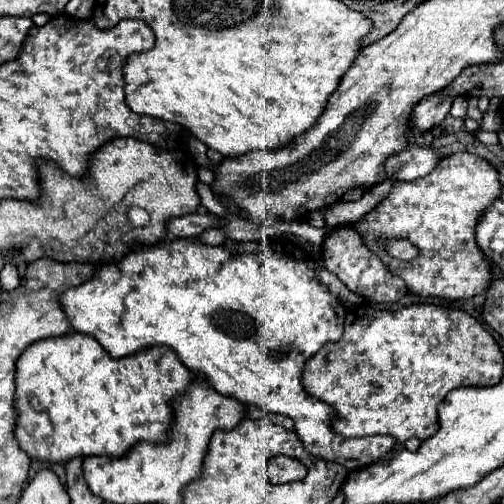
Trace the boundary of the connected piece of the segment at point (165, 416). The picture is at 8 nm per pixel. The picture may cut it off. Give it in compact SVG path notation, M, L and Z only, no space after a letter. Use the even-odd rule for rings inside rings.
M82 333L36 341L18 359L16 439L32 459L44 463L68 463L74 457L90 455L122 457L136 443L166 443L174 425L172 401L182 397L190 383L192 371L168 347L152 347L130 357L112 359L96 339Z

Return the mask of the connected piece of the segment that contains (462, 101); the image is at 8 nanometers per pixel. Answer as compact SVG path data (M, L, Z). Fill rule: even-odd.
M460 95L460 97L454 99L454 105L450 109L450 115L462 119L462 117L466 117L466 107L468 107L468 97L466 95Z

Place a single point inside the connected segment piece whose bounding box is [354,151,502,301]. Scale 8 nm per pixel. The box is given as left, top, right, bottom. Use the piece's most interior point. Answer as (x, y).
(438, 213)

